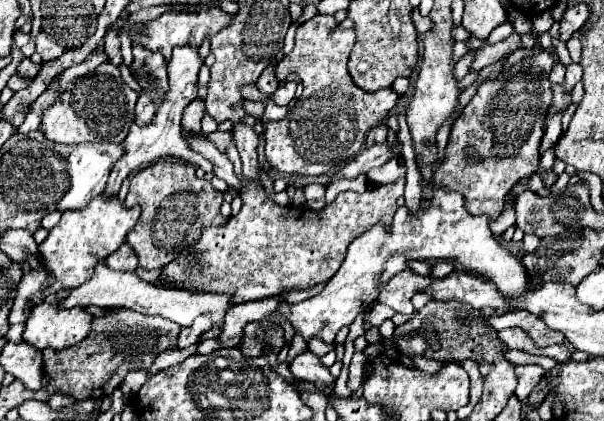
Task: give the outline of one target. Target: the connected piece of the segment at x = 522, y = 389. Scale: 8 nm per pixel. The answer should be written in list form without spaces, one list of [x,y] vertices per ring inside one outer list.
[[[516,366],[516,376],[518,376],[518,386],[516,386],[516,396],[520,400],[526,400],[532,388],[540,382],[544,374],[542,366]]]

